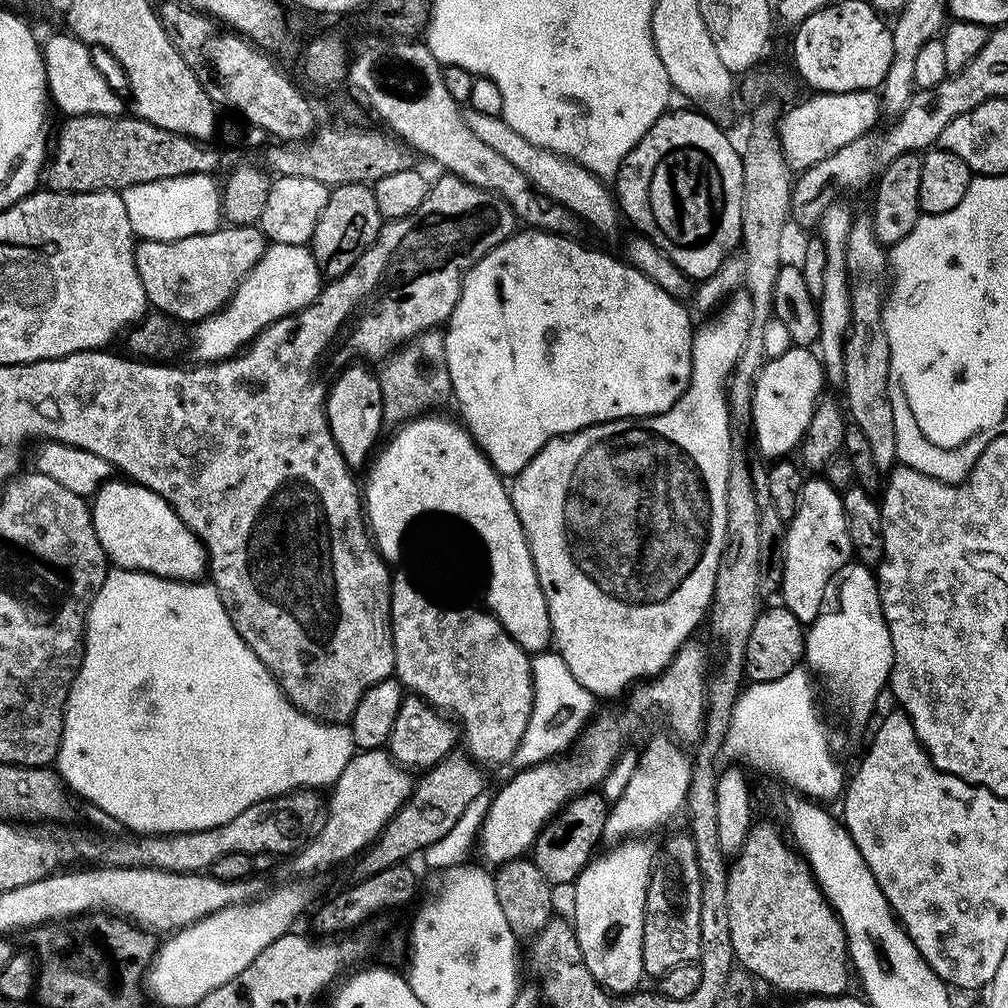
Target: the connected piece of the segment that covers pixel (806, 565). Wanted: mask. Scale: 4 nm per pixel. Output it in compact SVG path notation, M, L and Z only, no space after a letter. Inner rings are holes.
M826 479L803 481L800 490L800 499L796 505L796 514L787 521L785 527L785 573L778 593L783 607L798 618L798 622L805 626L813 624L820 609L824 607L826 593L834 579L837 568L849 563L853 559L852 543L844 517L844 497Z

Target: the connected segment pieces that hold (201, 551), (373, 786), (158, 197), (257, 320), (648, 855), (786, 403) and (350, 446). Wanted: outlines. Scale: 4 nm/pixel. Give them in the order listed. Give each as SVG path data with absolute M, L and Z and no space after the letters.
M124 478L116 479L109 479L101 485L90 504L92 529L98 534L98 542L102 542L102 550L107 554L109 561L117 568L149 572L167 580L199 581L208 570L208 551L203 542L188 529L182 518L178 518L166 498L154 494L154 490L144 488L138 483L129 482Z
M384 748L357 751L352 761L346 766L346 770L342 770L342 774L336 779L335 784L331 785L332 797L326 800L326 811L323 813L322 823L319 825L318 831L295 853L295 856L297 855L297 870L300 872L320 872L323 868L330 867L331 864L338 864L342 860L348 859L351 861L357 854L363 853L364 849L379 837L380 831L388 825L392 815L408 801L414 780L413 777L410 778L407 775L411 776L392 759Z
M190 174L142 182L123 189L126 214L140 240L177 240L212 232L222 224L222 192L211 175Z
M269 243L260 261L242 278L228 303L191 329L193 361L215 364L218 360L235 356L247 348L266 326L278 322L283 316L302 311L316 301L321 287L320 267L316 265L311 247Z
M626 840L589 861L575 880L573 928L590 974L613 995L631 995L645 977L642 946L649 874L656 850L646 840Z
M794 346L786 350L782 358L774 358L765 363L752 391L751 425L754 432L756 428L756 444L760 447L761 457L784 458L791 448L793 451L799 445L825 388L824 366L812 348Z
M360 362L341 367L331 381L328 397L324 403L324 413L330 426L330 434L342 458L353 470L359 470L360 467L363 469L369 463L374 449L381 443L380 431L386 427L380 377L373 369L371 372L363 366L368 367Z

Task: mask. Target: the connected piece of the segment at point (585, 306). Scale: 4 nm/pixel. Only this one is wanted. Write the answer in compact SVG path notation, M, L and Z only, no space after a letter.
M520 230L517 231L509 240L502 242L490 254L483 256L478 263L464 275L464 285L460 291L458 302L452 311L452 317L448 319L446 331L444 332L444 349L446 350L446 362L450 370L450 382L452 383L452 394L455 403L460 403L460 412L463 423L469 432L472 433L472 439L475 440L478 447L488 456L488 460L496 467L501 477L514 478L520 471L526 467L532 459L556 436L570 436L573 432L581 432L584 428L589 428L595 424L605 424L611 420L627 420L629 418L639 418L642 416L657 416L661 410L674 406L678 402L680 395L688 389L688 379L692 376L692 333L694 331L694 321L690 315L689 309L684 308L677 297L666 294L650 278L646 278L638 269L633 268L631 264L623 259L615 260L612 256L607 256L604 252L595 252L592 248L587 248L584 244L579 244L576 240L568 240L567 235L557 234L554 232L545 232L543 230Z

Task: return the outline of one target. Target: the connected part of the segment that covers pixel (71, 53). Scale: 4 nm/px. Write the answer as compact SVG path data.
M71 34L63 35L52 36L42 44L46 92L51 103L53 100L64 111L65 117L121 115L126 108L125 101L124 104L120 101L111 82L96 69L96 64L92 61L93 49Z

